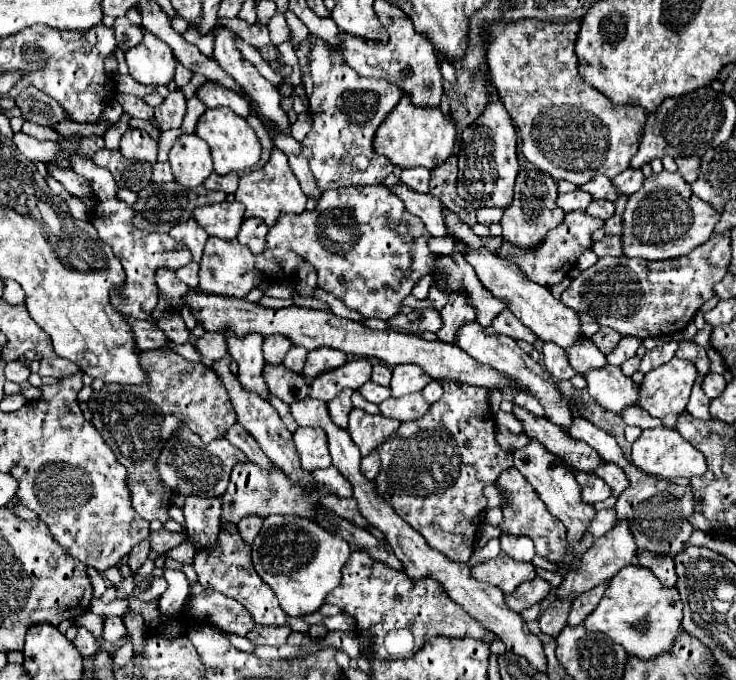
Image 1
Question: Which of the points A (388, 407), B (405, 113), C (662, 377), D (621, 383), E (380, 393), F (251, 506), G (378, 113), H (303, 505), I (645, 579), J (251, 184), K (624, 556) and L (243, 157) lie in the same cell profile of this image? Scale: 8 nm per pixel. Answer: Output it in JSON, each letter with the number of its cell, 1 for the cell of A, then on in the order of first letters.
{"A":1,"B":2,"C":3,"D":4,"E":5,"F":6,"G":7,"H":6,"I":8,"J":9,"K":10,"L":11}

